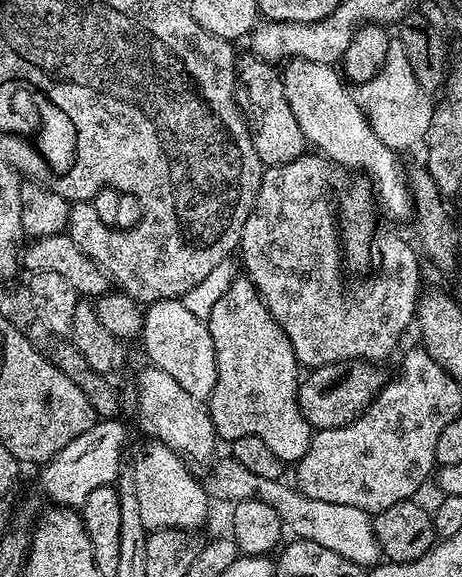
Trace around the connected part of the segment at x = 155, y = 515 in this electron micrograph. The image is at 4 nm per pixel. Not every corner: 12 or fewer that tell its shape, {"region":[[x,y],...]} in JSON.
{"region":[[176,450],[131,463],[146,531],[205,522],[210,495]]}

